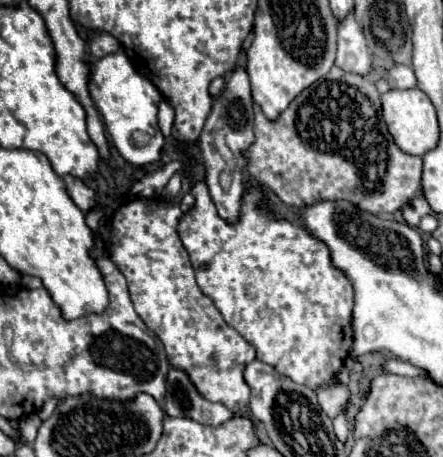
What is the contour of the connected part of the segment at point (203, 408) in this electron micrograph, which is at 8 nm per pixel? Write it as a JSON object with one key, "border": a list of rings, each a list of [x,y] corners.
{"border":[[[171,368],[167,374],[167,396],[163,402],[163,410],[167,416],[173,418],[187,416],[207,426],[221,426],[223,422],[233,418],[233,412],[223,408],[223,404],[213,404],[205,400],[197,392],[189,374],[181,368]]]}

